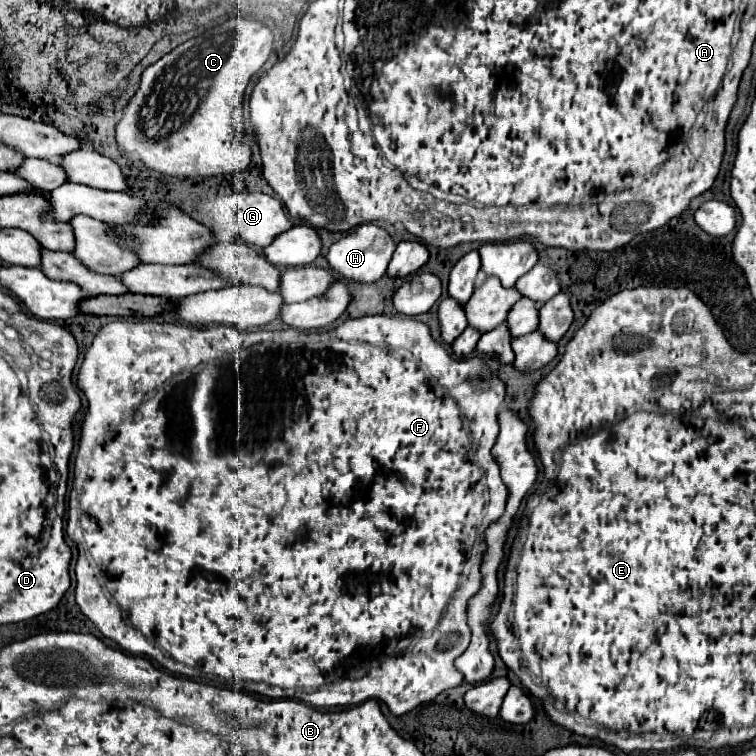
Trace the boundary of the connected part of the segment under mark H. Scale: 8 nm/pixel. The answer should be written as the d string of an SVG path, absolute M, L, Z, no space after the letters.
M360 225L356 233L336 241L330 249L328 249L328 265L334 273L342 275L344 279L350 279L350 281L364 281L364 283L372 283L372 281L378 281L384 273L386 273L386 267L388 267L388 261L394 253L394 241L392 237L380 229L378 225Z

